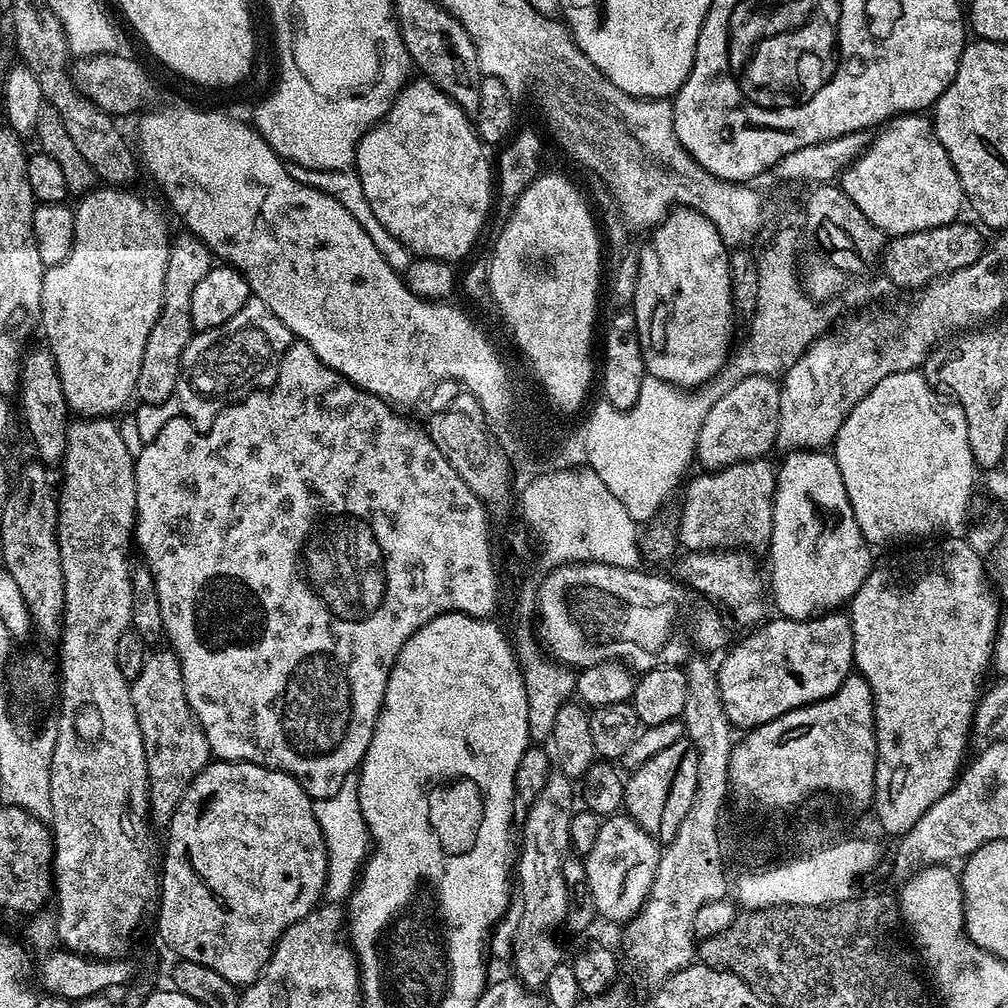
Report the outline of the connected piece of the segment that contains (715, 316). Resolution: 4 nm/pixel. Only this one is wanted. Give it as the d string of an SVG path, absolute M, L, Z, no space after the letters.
M677 207L651 229L652 241L638 252L640 273L630 311L636 316L636 329L648 376L664 380L681 390L699 388L712 379L733 347L730 248L712 222L693 208Z

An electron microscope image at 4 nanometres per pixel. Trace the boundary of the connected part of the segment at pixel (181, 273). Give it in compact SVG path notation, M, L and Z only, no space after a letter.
M181 231L181 236L171 241L166 266L166 286L164 287L164 305L158 314L158 322L154 322L154 330L150 330L150 338L146 338L146 354L142 354L142 370L138 374L135 399L144 404L164 404L175 397L180 382L180 363L186 346L194 335L190 318L190 298L194 298L194 290L198 282L210 274L214 266L214 252L191 232Z

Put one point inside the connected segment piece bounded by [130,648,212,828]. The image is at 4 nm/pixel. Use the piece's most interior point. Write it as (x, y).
(177, 749)

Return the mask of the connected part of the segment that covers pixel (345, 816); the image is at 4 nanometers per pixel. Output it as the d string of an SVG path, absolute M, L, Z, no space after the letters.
M353 774L346 777L342 786L338 786L338 794L325 800L315 801L312 809L318 818L318 826L322 830L322 838L326 842L328 851L326 882L322 900L325 904L340 906L351 897L370 851L368 823L362 818L362 806L360 805L359 775Z

